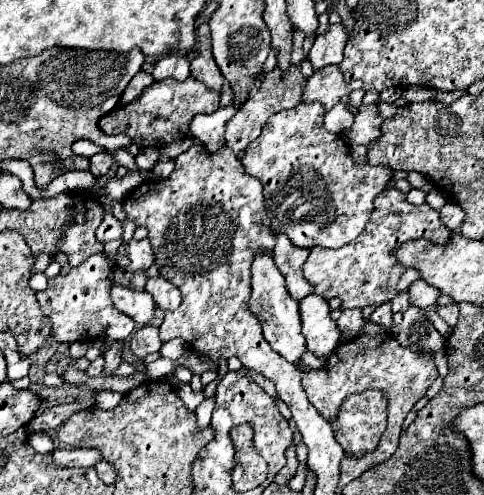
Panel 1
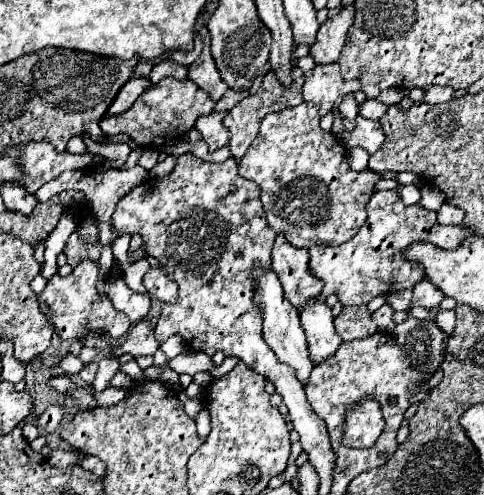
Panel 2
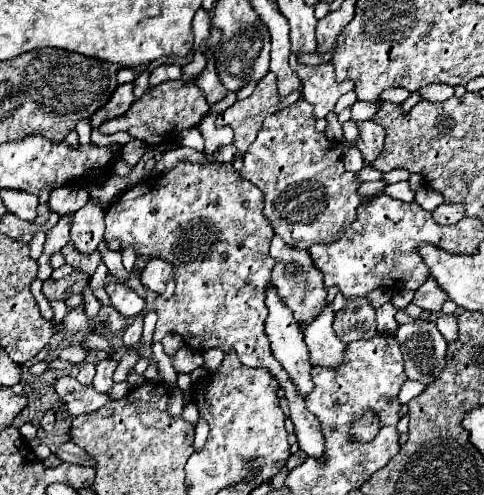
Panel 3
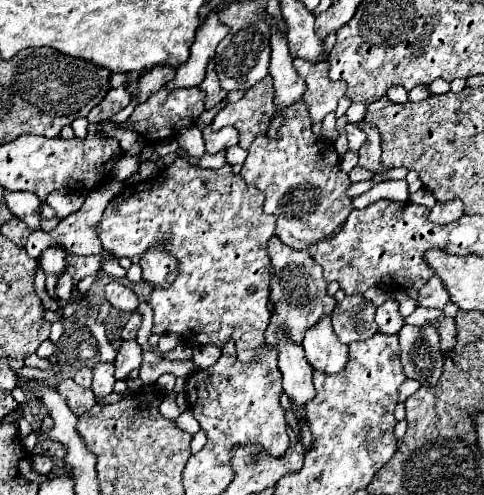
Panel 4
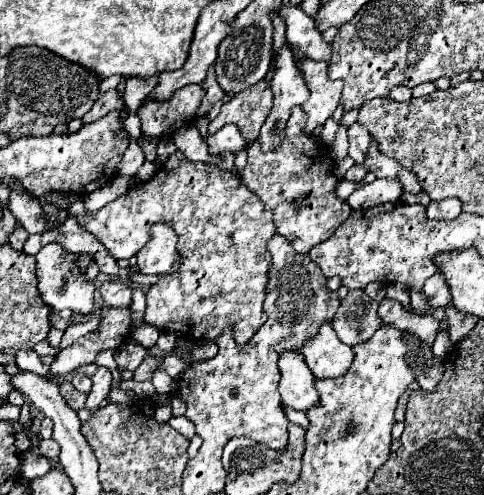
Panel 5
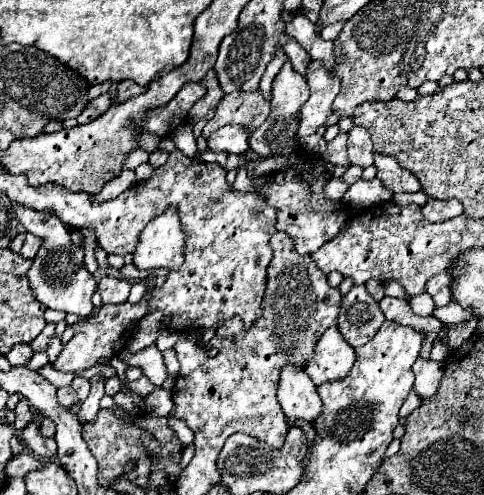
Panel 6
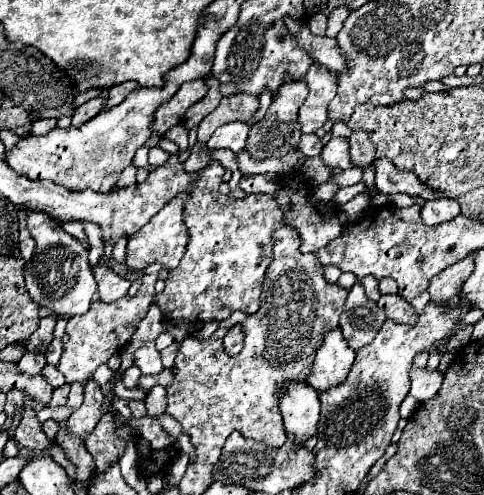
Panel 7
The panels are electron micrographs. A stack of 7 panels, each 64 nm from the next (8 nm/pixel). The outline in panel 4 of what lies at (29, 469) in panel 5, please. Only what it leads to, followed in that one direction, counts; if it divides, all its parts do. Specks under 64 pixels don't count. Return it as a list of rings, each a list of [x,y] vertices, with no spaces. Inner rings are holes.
[[[48,454],[32,458],[32,470],[38,474],[48,474],[52,470],[52,466],[54,466],[54,462],[52,462],[52,456],[48,456]]]

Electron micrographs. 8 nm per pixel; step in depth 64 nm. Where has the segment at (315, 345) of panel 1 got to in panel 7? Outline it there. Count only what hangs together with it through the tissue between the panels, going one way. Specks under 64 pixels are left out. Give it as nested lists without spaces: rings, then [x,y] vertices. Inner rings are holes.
[[[340,328],[328,332],[324,336],[322,346],[316,350],[314,364],[306,378],[308,384],[312,384],[312,388],[322,392],[324,388],[332,388],[344,382],[344,376],[348,376],[354,356],[356,352],[344,340]]]

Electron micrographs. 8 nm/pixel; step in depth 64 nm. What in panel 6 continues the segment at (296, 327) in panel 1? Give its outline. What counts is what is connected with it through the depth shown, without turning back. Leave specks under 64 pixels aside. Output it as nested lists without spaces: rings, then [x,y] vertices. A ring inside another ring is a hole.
[[[286,364],[280,372],[278,402],[290,424],[294,424],[296,418],[314,422],[322,408],[316,384],[310,380],[306,370],[296,364]]]

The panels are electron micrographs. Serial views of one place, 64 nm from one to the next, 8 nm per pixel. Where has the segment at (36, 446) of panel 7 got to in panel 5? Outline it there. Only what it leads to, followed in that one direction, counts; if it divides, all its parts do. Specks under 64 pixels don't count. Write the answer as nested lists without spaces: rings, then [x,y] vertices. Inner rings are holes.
[[[40,440],[40,454],[44,454],[50,460],[54,460],[54,458],[58,458],[60,448],[58,448],[58,444],[54,440]]]

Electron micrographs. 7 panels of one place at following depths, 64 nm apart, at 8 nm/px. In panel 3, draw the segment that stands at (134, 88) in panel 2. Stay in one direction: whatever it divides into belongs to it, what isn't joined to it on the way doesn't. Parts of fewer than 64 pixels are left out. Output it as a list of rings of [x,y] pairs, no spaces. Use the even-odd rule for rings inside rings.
[[[120,84],[120,88],[116,88],[116,92],[112,94],[112,100],[108,100],[108,104],[92,116],[92,120],[90,120],[92,126],[98,128],[102,122],[126,114],[126,110],[130,108],[132,102],[134,102],[134,84]]]

